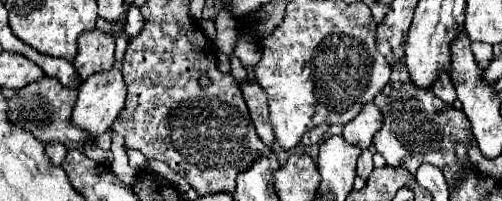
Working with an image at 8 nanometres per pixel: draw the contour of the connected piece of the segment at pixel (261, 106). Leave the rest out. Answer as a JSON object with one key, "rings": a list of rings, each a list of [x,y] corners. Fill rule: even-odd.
{"rings":[[[243,83],[241,85],[245,103],[249,107],[253,125],[257,135],[265,145],[273,145],[273,127],[269,127],[269,111],[267,111],[267,95],[257,83]]]}

